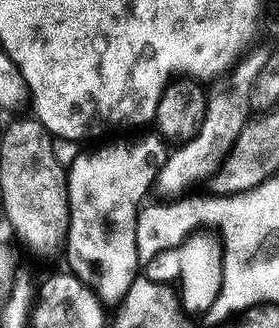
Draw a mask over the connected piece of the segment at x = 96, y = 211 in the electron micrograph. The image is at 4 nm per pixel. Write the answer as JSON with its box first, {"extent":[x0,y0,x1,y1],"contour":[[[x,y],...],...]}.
{"extent":[64,134,167,305],"contour":[[[151,134],[131,144],[106,144],[91,152],[79,151],[76,162],[70,164],[66,177],[70,205],[70,225],[64,237],[66,260],[69,271],[90,285],[103,305],[121,304],[136,278],[134,271],[140,267],[136,250],[140,205],[150,188],[152,192],[155,187],[158,170],[164,166],[167,155],[167,141]]]}

